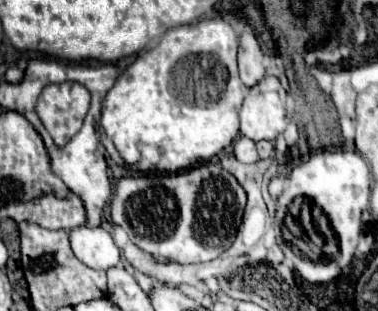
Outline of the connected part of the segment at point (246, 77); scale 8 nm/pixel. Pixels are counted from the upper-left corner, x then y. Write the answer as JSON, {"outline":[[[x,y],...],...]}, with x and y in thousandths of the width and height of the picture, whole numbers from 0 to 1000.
{"outline":[[[643,100],[632,113],[632,235],[653,280],[669,280],[675,267],[685,267],[685,254],[696,254],[701,215],[690,190],[696,170],[669,100]]]}

